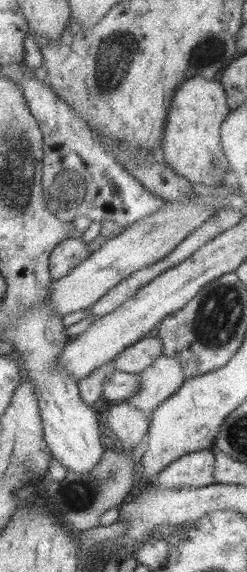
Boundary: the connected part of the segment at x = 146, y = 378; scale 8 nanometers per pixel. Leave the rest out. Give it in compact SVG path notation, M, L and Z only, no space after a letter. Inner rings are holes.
M161 355L149 368L139 373L141 388L128 400L134 407L151 415L168 396L173 396L186 379L185 371L177 357Z

